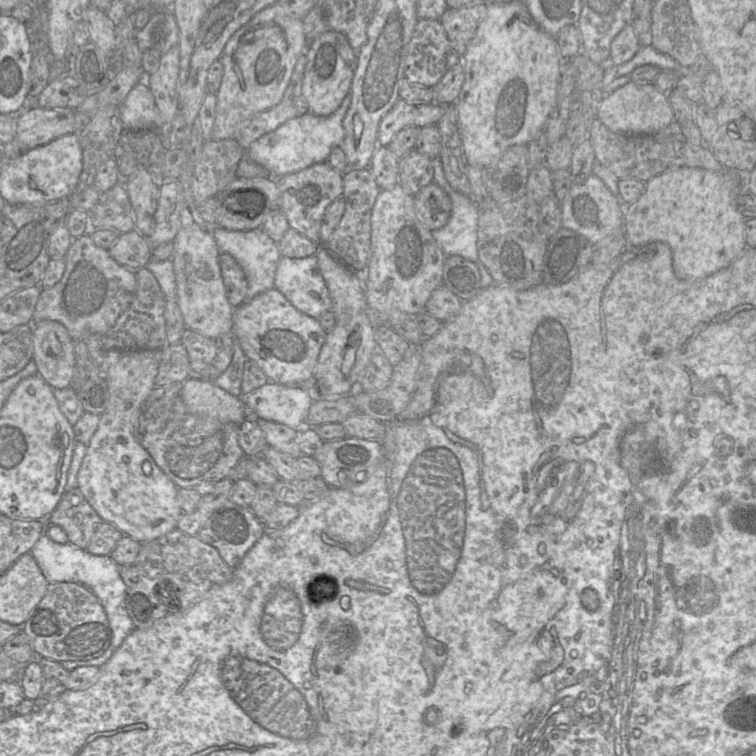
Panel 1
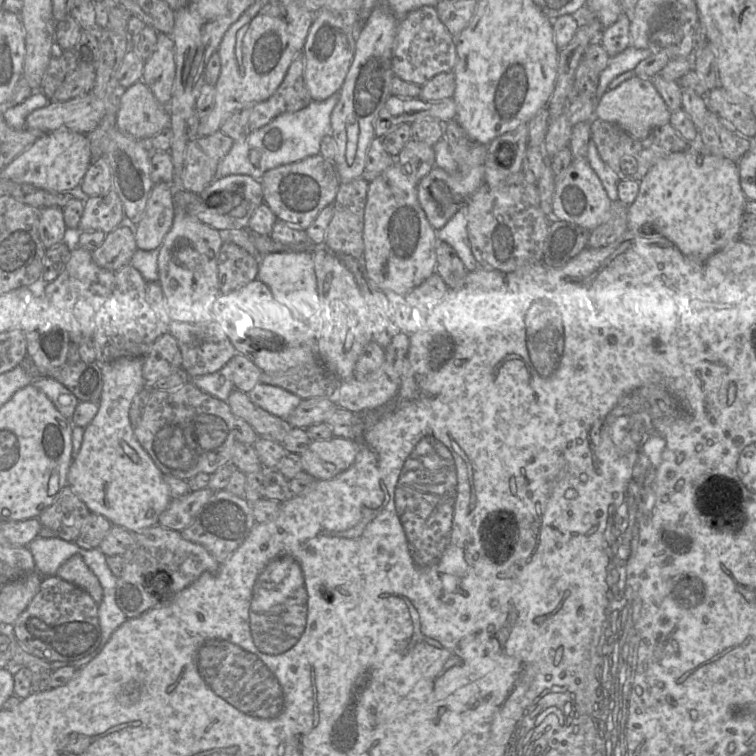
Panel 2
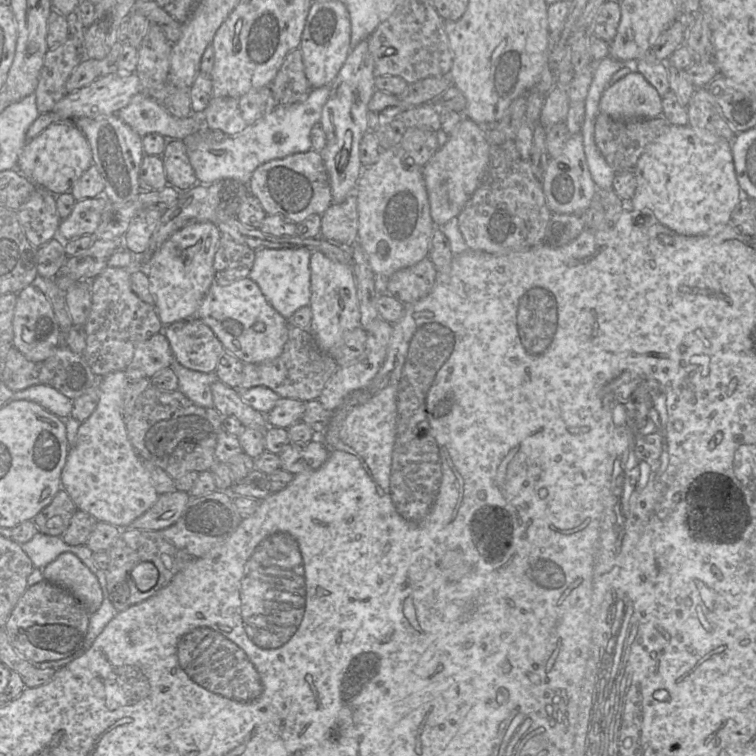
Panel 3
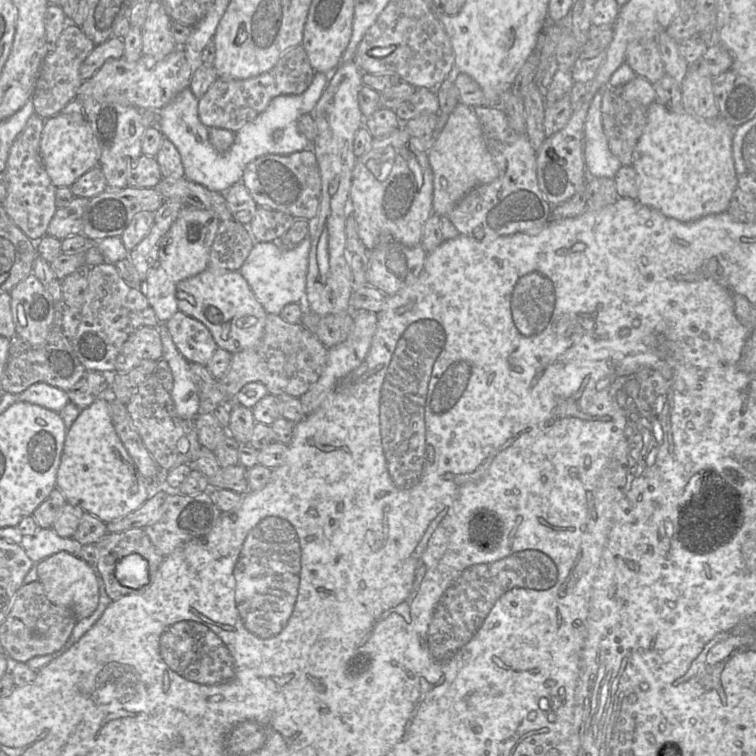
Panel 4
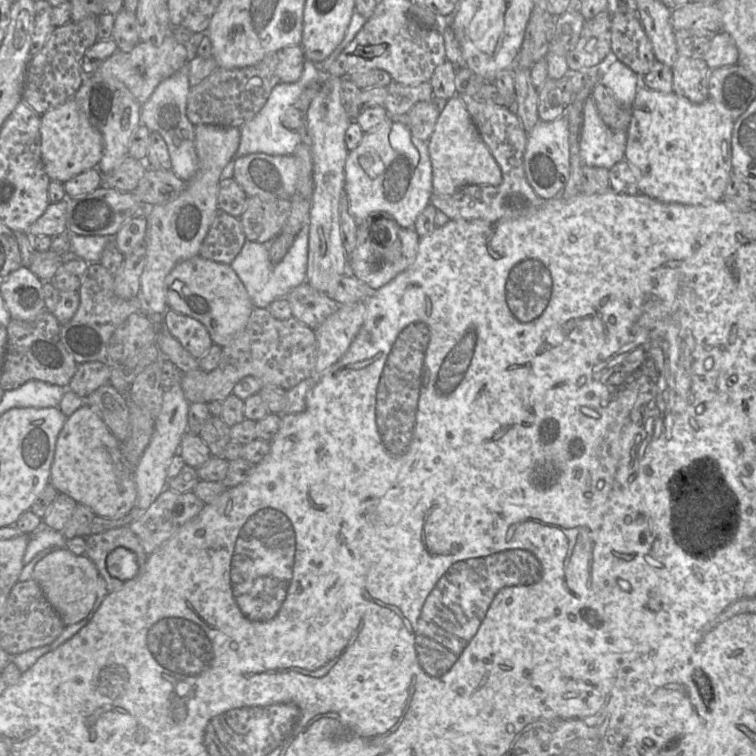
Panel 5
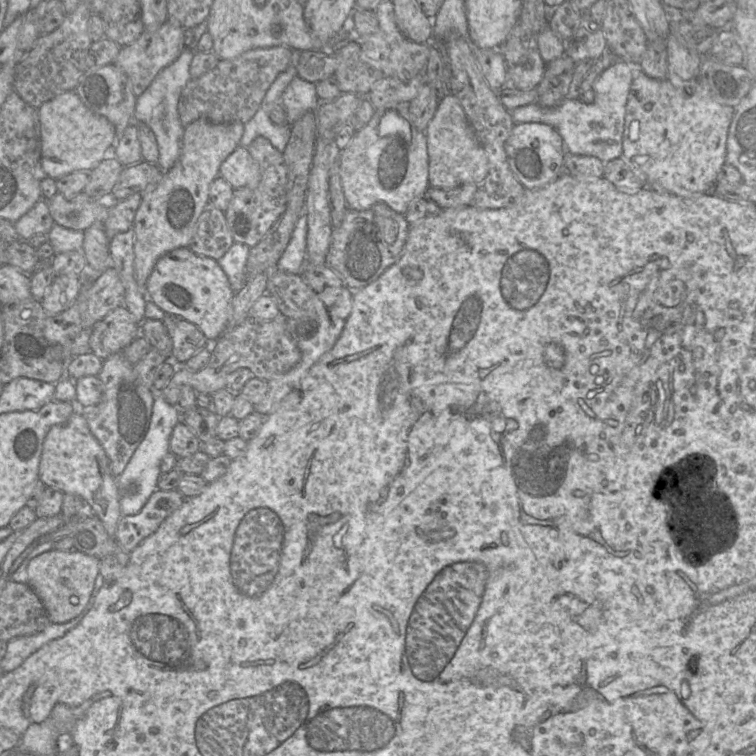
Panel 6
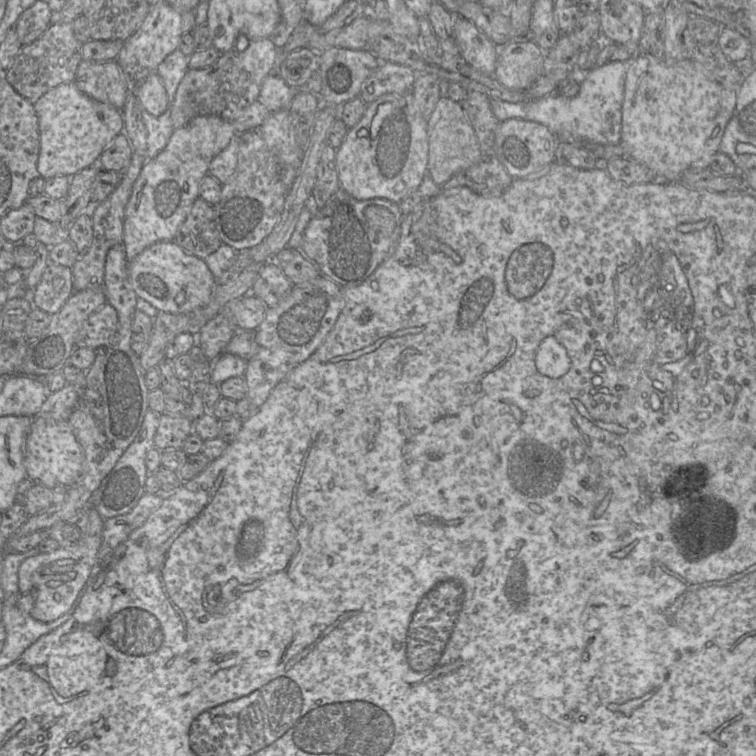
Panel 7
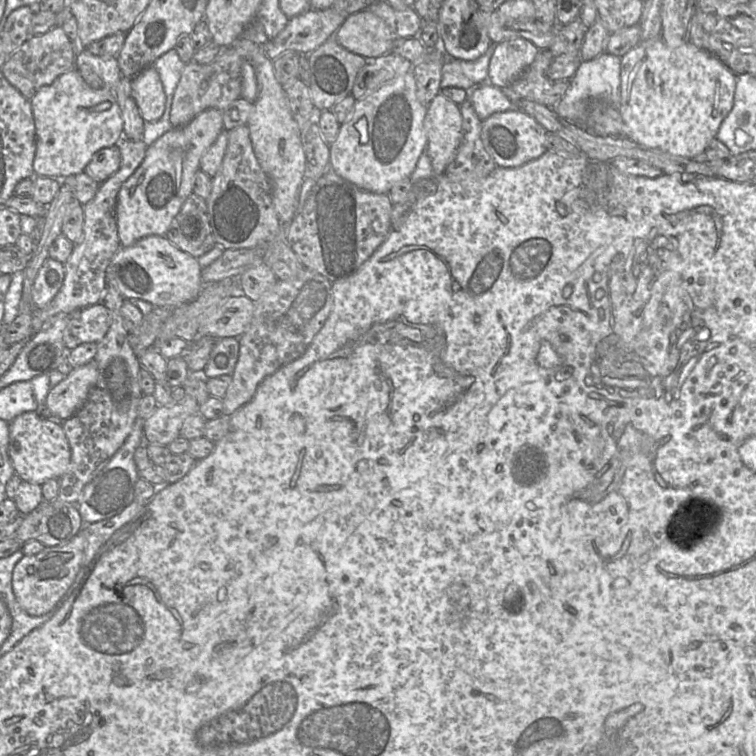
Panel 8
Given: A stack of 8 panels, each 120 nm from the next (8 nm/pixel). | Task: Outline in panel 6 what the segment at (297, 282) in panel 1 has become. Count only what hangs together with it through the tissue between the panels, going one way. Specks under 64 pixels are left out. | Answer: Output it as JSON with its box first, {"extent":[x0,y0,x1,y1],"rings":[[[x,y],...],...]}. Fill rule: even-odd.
{"extent":[217,212,307,293],"rings":[[[303,212],[292,232],[290,241],[277,264],[283,272],[300,275],[307,261],[307,216]],[[234,243],[223,257],[217,260],[226,274],[234,293],[242,290],[248,282],[246,262],[250,247],[242,243]]]}

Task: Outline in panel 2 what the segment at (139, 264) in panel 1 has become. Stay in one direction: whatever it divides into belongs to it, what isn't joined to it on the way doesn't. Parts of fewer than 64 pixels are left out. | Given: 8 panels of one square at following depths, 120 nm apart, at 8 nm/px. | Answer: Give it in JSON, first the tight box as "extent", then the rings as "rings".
{"extent":[92,222,137,271],"rings":[[[124,222],[106,234],[102,245],[92,252],[92,258],[99,267],[117,271],[130,264],[137,249],[135,229]]]}

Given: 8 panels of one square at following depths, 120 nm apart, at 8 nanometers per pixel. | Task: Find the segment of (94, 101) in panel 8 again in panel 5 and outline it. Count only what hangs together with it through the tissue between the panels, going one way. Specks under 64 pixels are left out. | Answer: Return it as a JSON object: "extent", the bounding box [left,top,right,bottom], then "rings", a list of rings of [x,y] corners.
{"extent":[41,98,103,183],"rings":[[[74,98],[41,115],[41,155],[50,181],[65,183],[92,168],[98,169],[103,155],[103,138]]]}

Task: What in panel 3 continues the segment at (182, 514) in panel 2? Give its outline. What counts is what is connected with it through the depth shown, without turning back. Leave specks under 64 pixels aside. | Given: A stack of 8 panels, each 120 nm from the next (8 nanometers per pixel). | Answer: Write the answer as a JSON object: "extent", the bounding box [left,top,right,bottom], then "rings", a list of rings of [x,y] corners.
{"extent":[128,490,190,530],"rings":[[[177,490],[160,494],[155,504],[136,518],[128,528],[163,530],[177,522],[190,497],[189,492]]]}

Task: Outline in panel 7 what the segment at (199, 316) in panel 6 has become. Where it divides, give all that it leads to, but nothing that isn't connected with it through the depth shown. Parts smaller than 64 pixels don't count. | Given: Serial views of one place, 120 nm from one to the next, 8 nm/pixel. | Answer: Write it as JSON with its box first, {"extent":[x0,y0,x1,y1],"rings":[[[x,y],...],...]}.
{"extent":[128,241,215,313],"rings":[[[159,241],[138,254],[128,264],[128,276],[138,298],[149,302],[160,312],[186,313],[206,305],[210,299],[215,278],[204,259],[189,254],[174,241]]]}

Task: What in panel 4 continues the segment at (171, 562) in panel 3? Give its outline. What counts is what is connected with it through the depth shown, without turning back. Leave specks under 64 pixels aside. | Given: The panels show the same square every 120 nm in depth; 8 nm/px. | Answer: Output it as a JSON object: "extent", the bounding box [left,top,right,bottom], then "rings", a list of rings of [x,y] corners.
{"extent":[94,528,163,601],"rings":[[[132,528],[121,532],[107,532],[94,544],[99,557],[95,571],[98,572],[104,582],[107,595],[112,601],[125,595],[141,594],[144,589],[133,589],[123,586],[115,576],[117,563],[125,556],[136,553],[147,560],[149,566],[149,578],[153,581],[163,556],[155,549],[151,540],[143,528]]]}

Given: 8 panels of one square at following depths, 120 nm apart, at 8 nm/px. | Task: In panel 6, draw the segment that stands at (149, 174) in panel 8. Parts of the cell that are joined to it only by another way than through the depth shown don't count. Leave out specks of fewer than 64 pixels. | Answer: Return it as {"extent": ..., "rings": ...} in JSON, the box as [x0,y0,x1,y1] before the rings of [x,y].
{"extent":[133,119,244,296],"rings":[[[198,119],[184,128],[181,152],[178,160],[168,171],[157,188],[141,194],[141,203],[133,222],[135,277],[144,296],[148,296],[146,283],[158,259],[179,248],[188,247],[198,219],[209,203],[209,188],[219,176],[222,162],[239,146],[244,132],[240,122],[213,123]]]}

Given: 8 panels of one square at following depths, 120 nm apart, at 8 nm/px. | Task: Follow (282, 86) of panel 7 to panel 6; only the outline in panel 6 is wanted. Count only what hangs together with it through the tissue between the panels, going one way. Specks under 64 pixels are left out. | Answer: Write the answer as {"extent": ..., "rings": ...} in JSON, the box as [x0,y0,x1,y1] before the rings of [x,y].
{"extent":[280,76,319,125],"rings":[[[296,76],[283,92],[280,103],[287,115],[287,124],[292,125],[306,112],[315,111],[319,106],[315,83]]]}

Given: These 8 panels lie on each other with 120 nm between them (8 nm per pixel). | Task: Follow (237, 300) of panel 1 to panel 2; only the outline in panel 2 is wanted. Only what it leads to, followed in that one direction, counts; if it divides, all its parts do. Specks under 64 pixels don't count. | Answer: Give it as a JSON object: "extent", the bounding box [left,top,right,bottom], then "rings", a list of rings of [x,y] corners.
{"extent":[217,241,260,294],"rings":[[[223,241],[217,263],[220,294],[229,294],[257,279],[260,259],[232,242]]]}

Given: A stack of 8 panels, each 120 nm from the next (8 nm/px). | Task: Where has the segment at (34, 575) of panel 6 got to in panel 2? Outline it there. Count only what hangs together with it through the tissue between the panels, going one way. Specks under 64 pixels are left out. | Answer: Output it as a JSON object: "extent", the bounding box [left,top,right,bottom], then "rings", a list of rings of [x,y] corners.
{"extent":[56,555,103,605],"rings":[[[73,555],[57,570],[56,576],[86,591],[97,605],[102,600],[103,590],[97,577],[80,555]]]}

